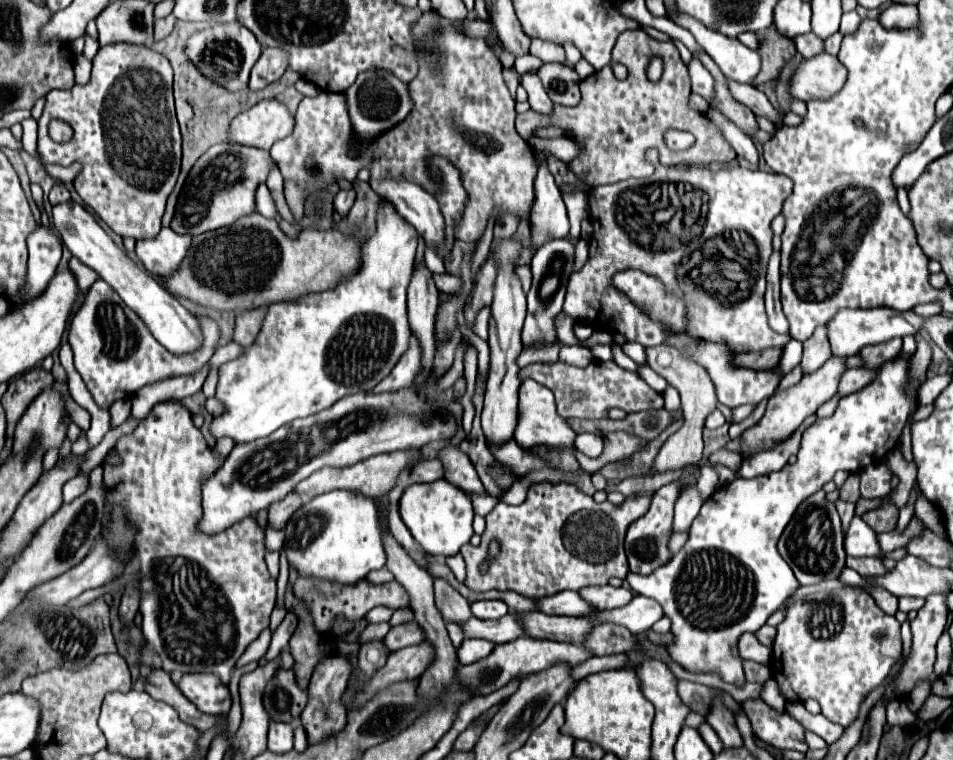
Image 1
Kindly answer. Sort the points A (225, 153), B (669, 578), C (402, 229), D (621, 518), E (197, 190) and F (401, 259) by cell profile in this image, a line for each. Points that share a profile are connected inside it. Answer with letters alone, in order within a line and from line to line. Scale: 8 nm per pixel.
A E
B
C F
D

